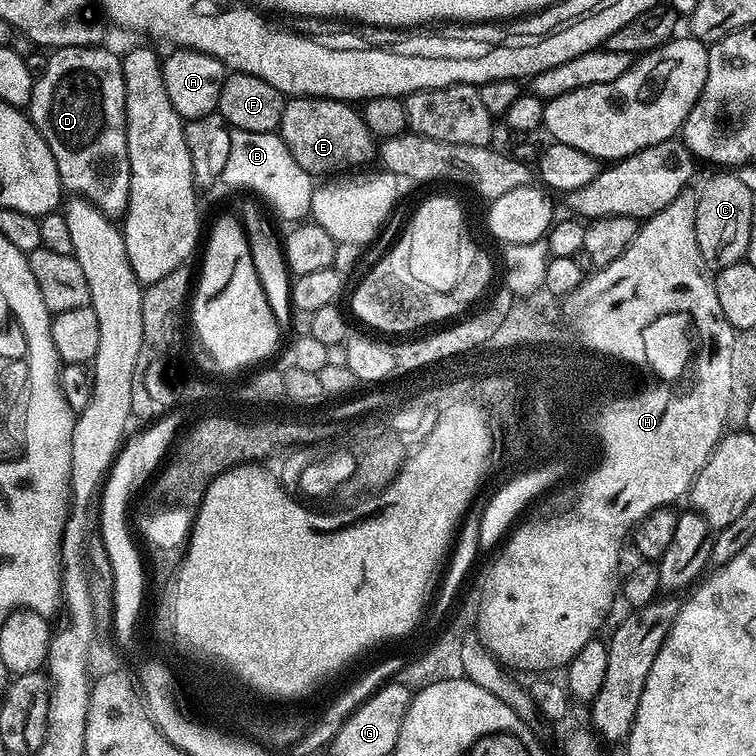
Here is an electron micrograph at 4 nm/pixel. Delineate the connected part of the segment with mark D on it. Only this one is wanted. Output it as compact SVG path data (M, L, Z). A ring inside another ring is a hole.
M104 46L55 49L32 86L30 119L54 154L61 185L113 218L127 210L130 198L125 110L122 60Z

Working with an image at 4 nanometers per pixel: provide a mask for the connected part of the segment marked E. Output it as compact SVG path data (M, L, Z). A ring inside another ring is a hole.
M324 96L289 99L282 110L278 133L298 165L313 178L331 178L363 169L378 156L377 141L364 125L361 113L351 103L342 100L328 100Z

